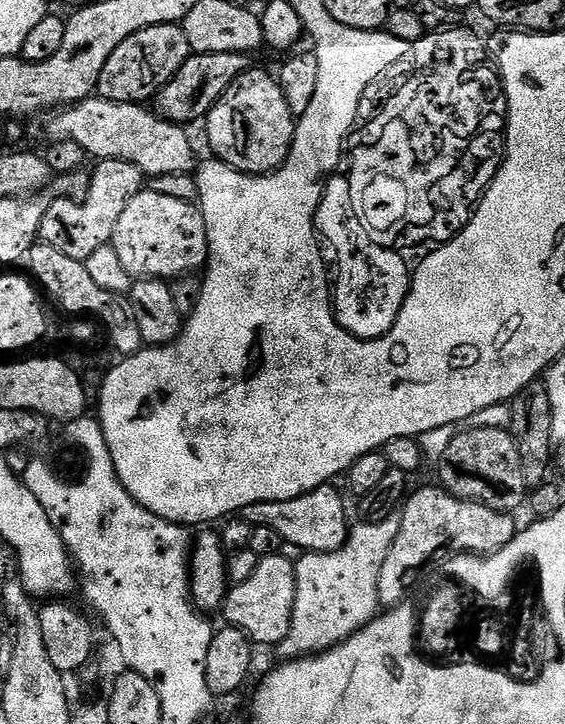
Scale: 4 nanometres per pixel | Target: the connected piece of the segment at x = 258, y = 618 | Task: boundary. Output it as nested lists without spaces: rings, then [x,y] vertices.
[[[281,554],[278,556],[261,556],[257,562],[257,566],[254,569],[254,574],[251,574],[250,578],[246,582],[241,584],[232,584],[229,587],[227,596],[224,597],[224,603],[222,605],[222,613],[229,625],[238,630],[242,630],[246,635],[248,635],[249,640],[252,641],[253,645],[260,646],[260,644],[272,644],[272,646],[278,646],[286,638],[286,634],[290,634],[290,622],[294,618],[294,594],[296,593],[296,565],[290,559],[289,561],[286,558],[287,555]]]

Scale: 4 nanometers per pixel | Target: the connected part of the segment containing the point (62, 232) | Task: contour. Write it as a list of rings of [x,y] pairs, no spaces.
[[[101,160],[95,165],[96,173],[90,176],[90,190],[82,202],[73,200],[53,200],[42,218],[40,240],[54,246],[54,250],[62,250],[69,258],[85,260],[101,246],[112,243],[114,226],[118,226],[118,218],[122,218],[122,210],[130,206],[130,198],[142,191],[146,177],[134,162],[121,160]]]

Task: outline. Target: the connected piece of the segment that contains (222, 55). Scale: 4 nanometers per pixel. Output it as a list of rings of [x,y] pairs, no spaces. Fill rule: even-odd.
[[[201,52],[189,56],[182,70],[166,82],[166,86],[154,98],[154,108],[171,124],[189,126],[195,120],[203,121],[208,112],[226,94],[226,90],[250,67],[249,57],[243,52]]]

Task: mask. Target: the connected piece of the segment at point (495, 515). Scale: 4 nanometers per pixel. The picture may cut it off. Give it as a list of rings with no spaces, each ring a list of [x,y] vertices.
[[[433,486],[415,492],[416,489],[399,509],[398,538],[394,538],[394,546],[390,546],[386,562],[382,562],[382,574],[378,574],[378,598],[385,609],[395,608],[405,600],[410,592],[408,576],[426,567],[435,556],[497,552],[505,548],[518,531],[515,515],[452,496],[445,488]]]

